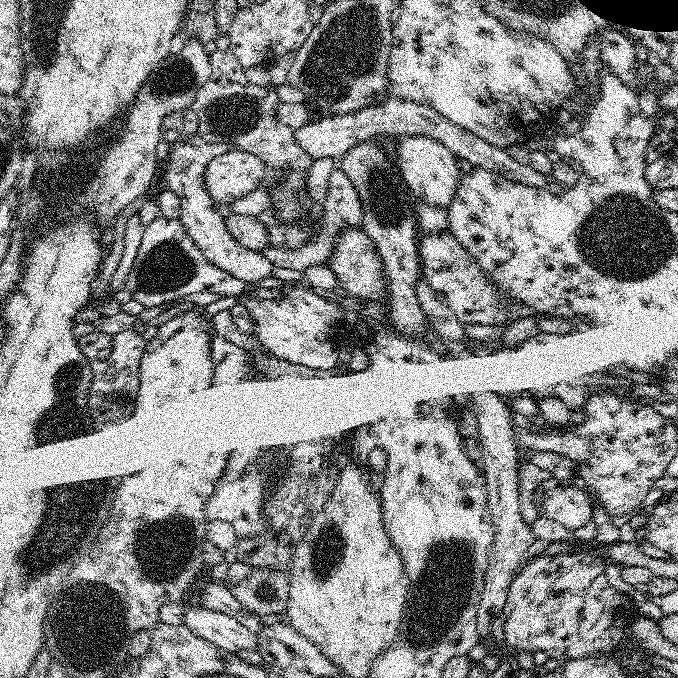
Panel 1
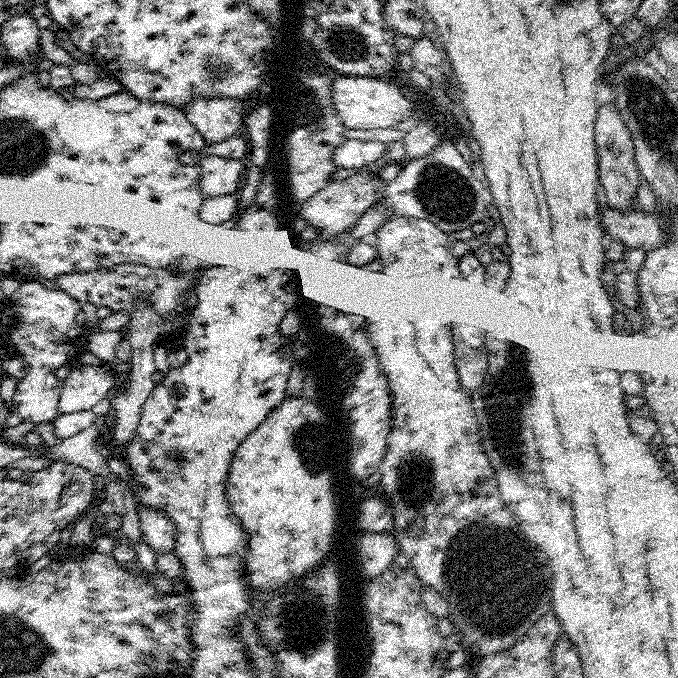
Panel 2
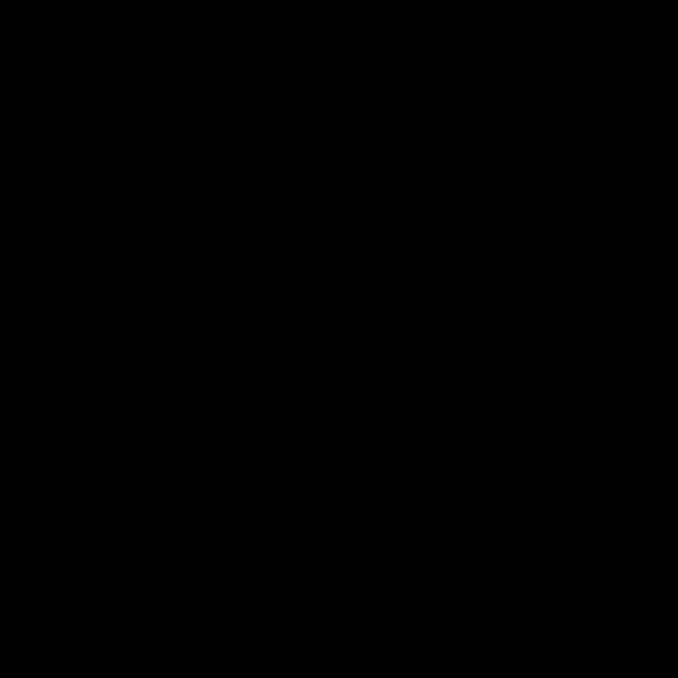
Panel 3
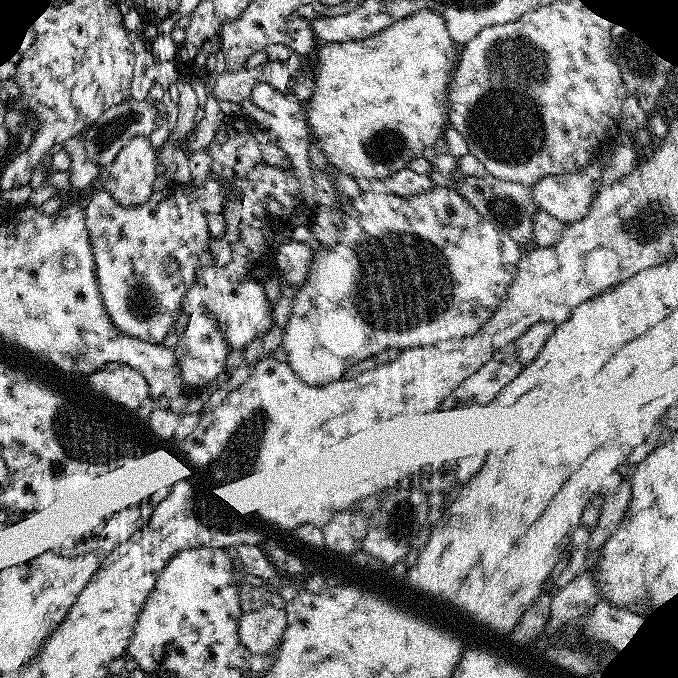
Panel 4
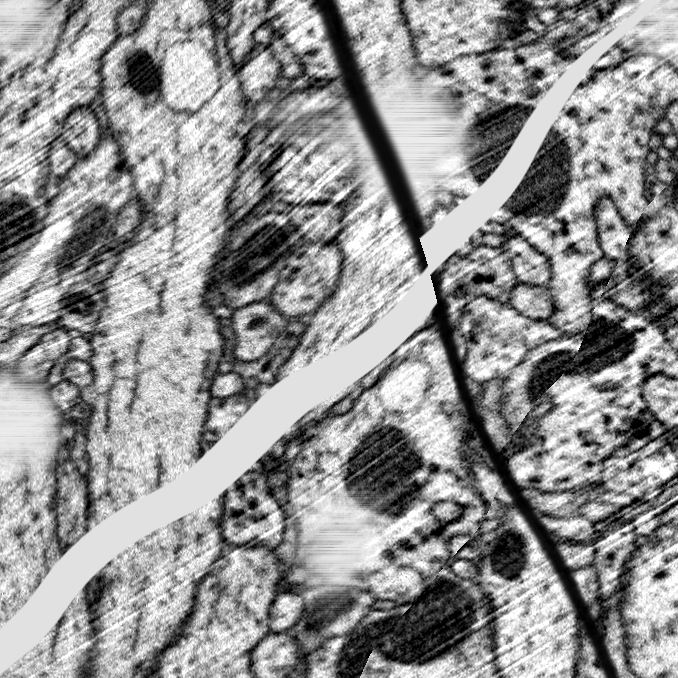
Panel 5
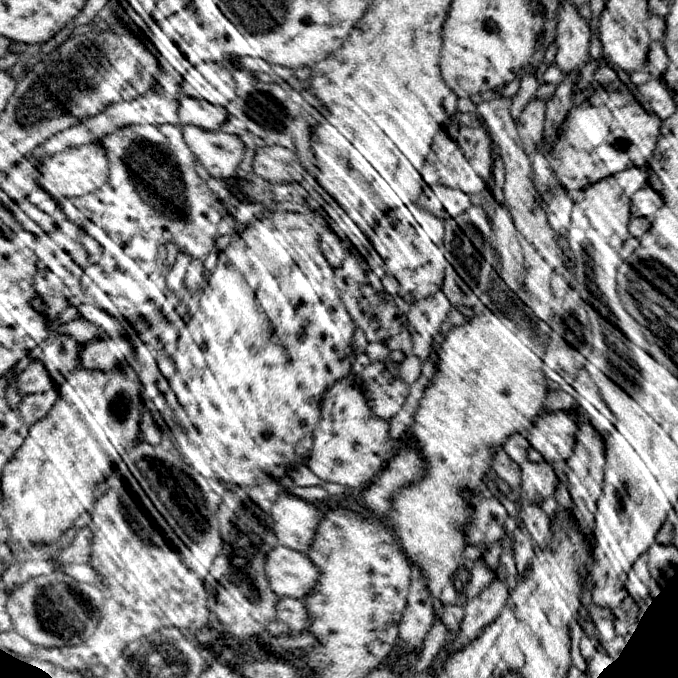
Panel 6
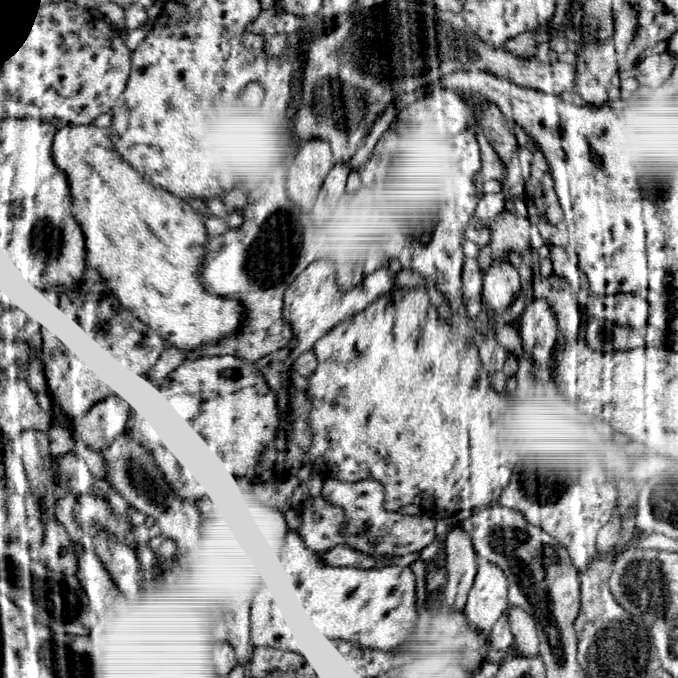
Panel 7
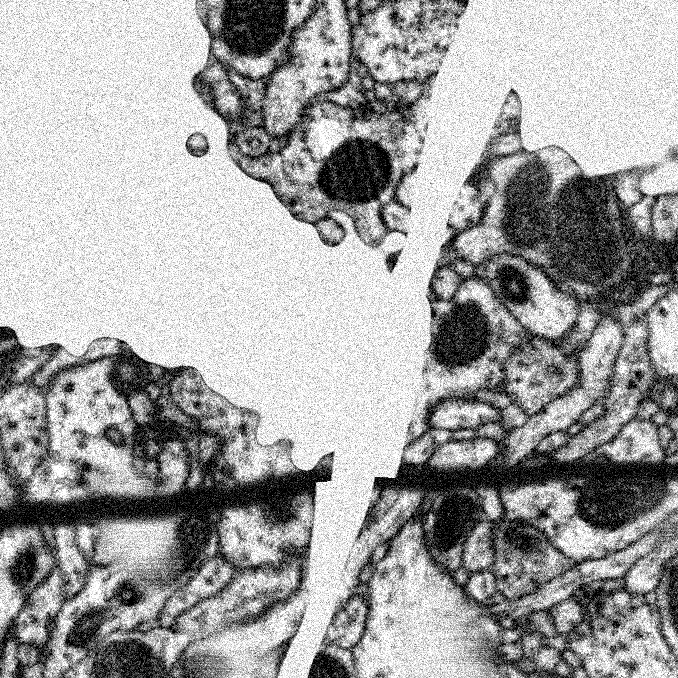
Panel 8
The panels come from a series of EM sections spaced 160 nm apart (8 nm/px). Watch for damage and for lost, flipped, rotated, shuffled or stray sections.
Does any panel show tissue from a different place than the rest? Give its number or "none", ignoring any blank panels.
none

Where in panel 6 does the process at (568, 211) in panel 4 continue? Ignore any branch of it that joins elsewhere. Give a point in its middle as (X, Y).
(292, 574)

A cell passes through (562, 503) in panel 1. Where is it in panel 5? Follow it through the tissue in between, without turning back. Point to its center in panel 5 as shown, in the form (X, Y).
(675, 404)

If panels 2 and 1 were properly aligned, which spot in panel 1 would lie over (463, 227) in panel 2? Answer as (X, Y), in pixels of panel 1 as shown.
(143, 308)

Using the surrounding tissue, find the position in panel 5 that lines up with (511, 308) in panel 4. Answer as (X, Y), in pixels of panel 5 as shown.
(284, 521)

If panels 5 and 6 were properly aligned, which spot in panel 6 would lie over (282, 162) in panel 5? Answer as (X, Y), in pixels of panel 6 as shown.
(481, 160)

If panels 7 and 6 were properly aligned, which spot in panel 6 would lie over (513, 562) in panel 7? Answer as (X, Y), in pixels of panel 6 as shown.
(256, 569)

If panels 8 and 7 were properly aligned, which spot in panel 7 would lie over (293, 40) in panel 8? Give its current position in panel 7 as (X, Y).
(99, 219)

